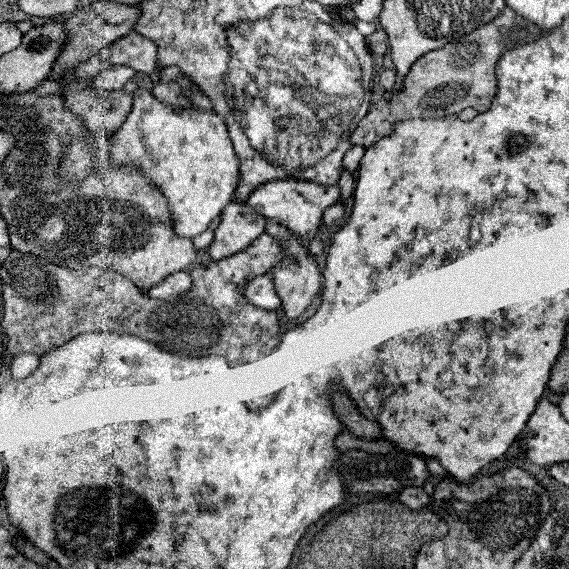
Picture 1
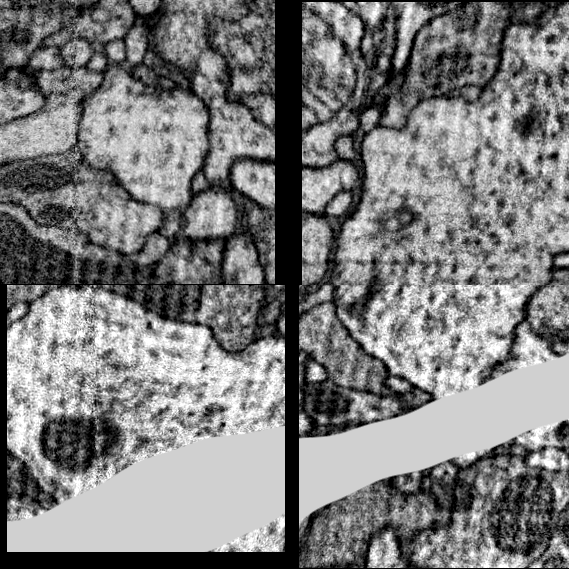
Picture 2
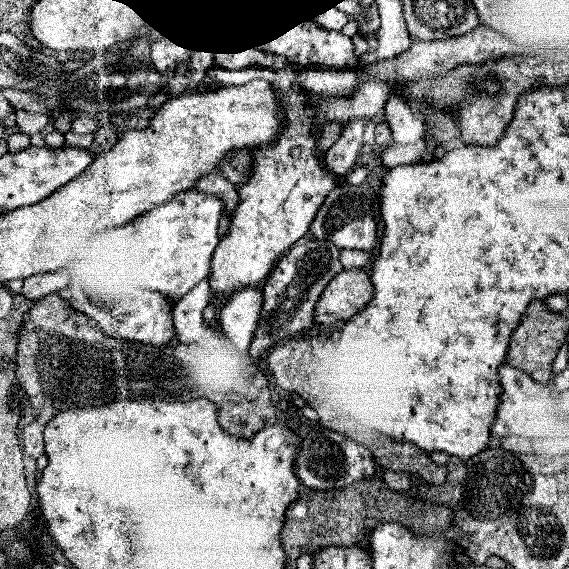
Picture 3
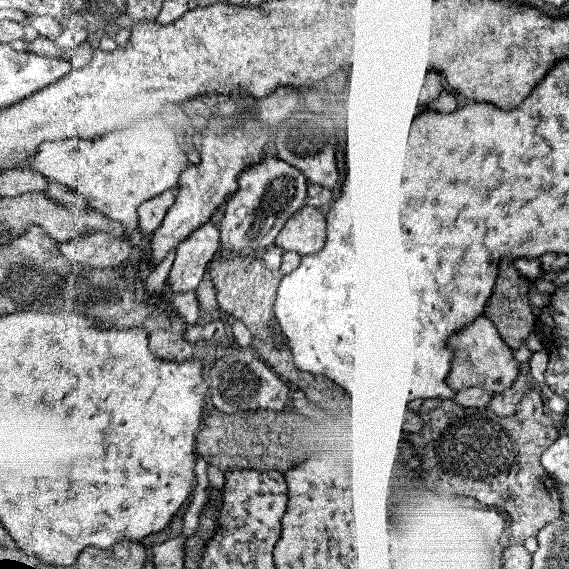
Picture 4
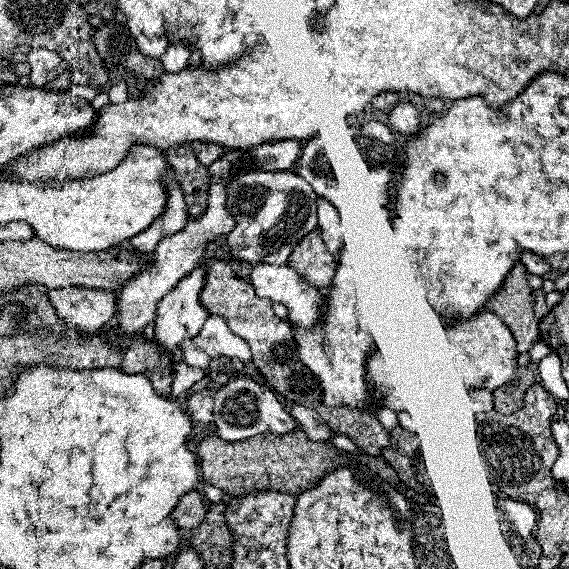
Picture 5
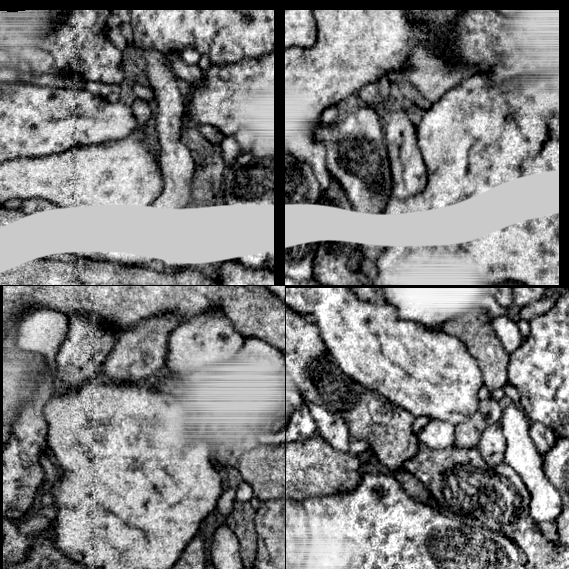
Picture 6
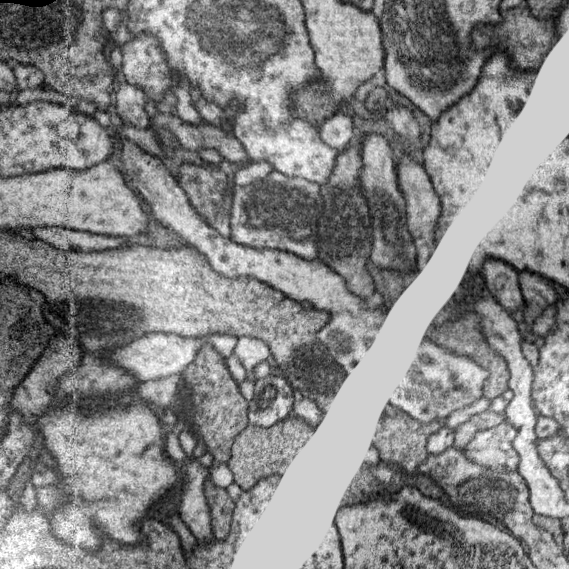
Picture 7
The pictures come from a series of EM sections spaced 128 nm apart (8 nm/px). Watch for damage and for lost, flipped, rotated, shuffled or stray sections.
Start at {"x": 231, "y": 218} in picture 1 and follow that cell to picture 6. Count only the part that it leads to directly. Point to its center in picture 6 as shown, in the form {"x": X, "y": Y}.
{"x": 210, "y": 340}

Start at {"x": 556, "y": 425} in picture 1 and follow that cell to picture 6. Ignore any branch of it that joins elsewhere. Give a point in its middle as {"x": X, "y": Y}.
{"x": 429, "y": 374}

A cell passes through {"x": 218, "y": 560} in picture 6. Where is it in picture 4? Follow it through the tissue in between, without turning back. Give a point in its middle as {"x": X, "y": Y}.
{"x": 168, "y": 557}

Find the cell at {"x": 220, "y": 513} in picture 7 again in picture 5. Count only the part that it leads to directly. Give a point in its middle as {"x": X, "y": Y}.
{"x": 212, "y": 539}

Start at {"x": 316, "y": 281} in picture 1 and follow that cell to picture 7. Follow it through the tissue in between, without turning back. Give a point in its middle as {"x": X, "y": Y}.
{"x": 345, "y": 232}

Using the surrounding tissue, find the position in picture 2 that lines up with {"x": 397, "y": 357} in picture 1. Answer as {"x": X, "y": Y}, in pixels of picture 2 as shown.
{"x": 386, "y": 295}

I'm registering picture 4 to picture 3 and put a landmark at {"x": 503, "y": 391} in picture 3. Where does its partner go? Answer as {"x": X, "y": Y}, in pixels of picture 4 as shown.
{"x": 482, "y": 346}

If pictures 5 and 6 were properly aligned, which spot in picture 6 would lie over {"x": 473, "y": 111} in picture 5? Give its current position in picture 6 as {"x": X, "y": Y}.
{"x": 449, "y": 107}

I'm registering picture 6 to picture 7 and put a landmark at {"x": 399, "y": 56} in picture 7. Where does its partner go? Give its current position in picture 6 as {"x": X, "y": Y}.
{"x": 407, "y": 38}

